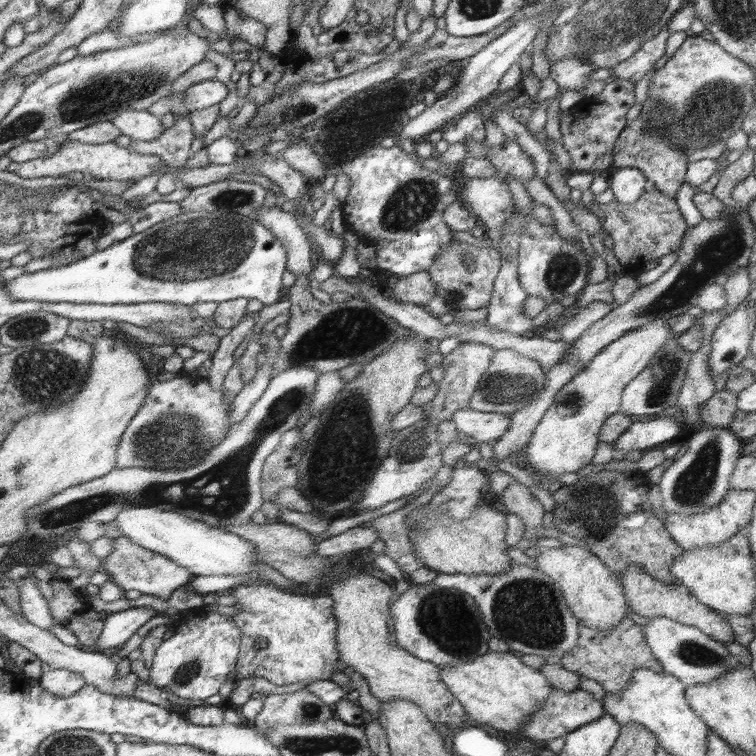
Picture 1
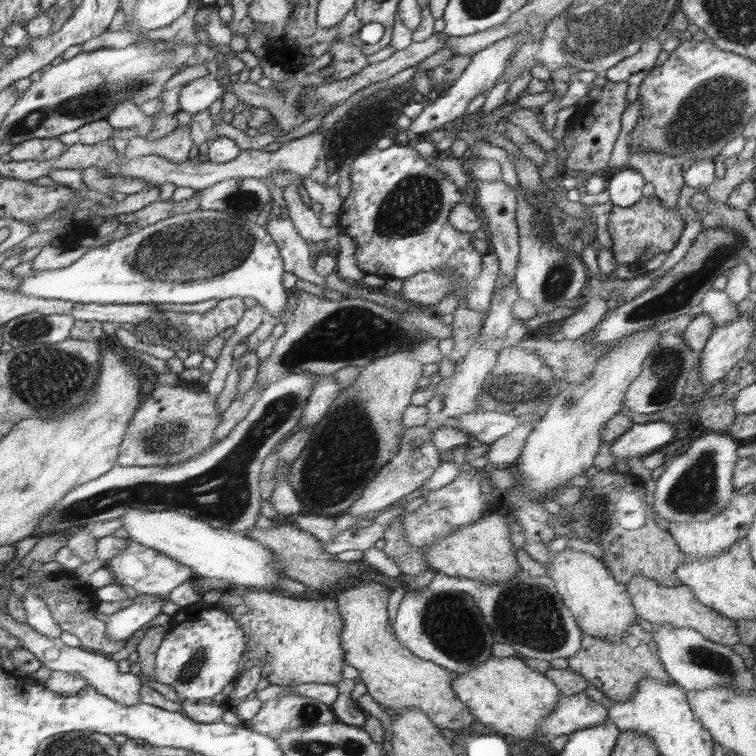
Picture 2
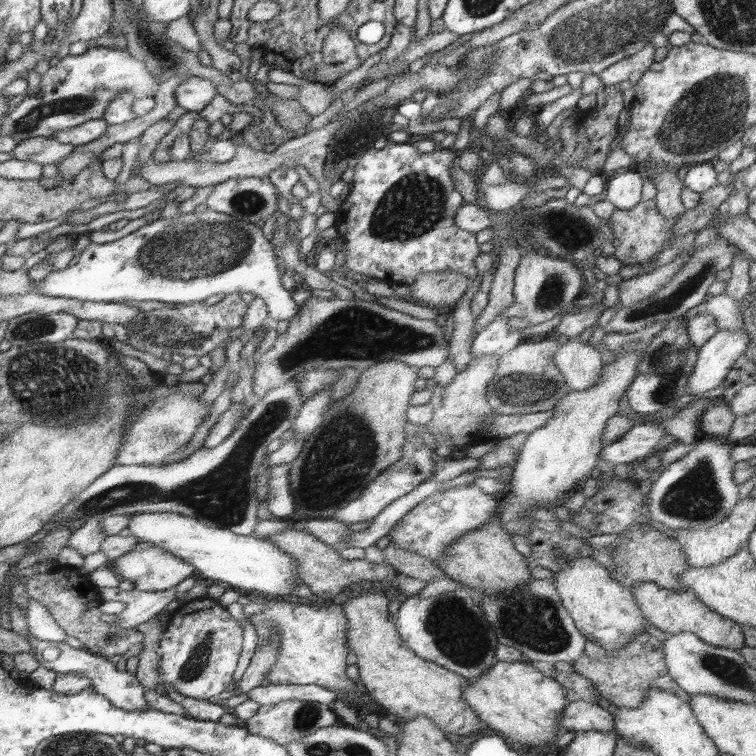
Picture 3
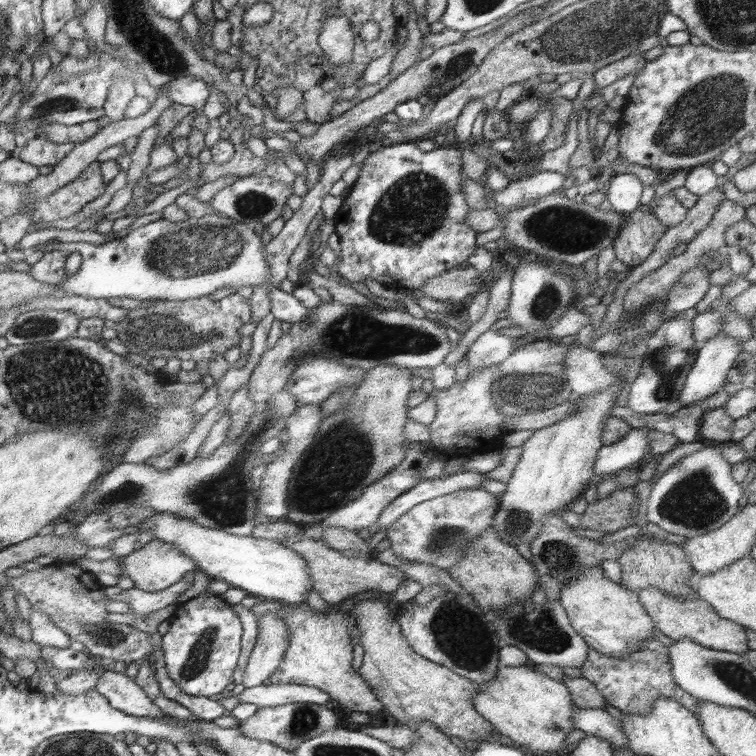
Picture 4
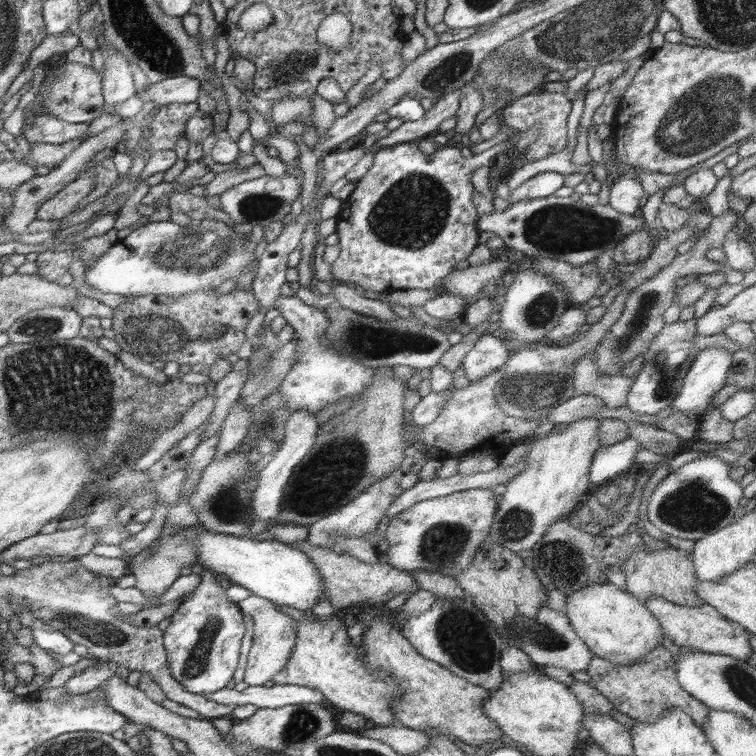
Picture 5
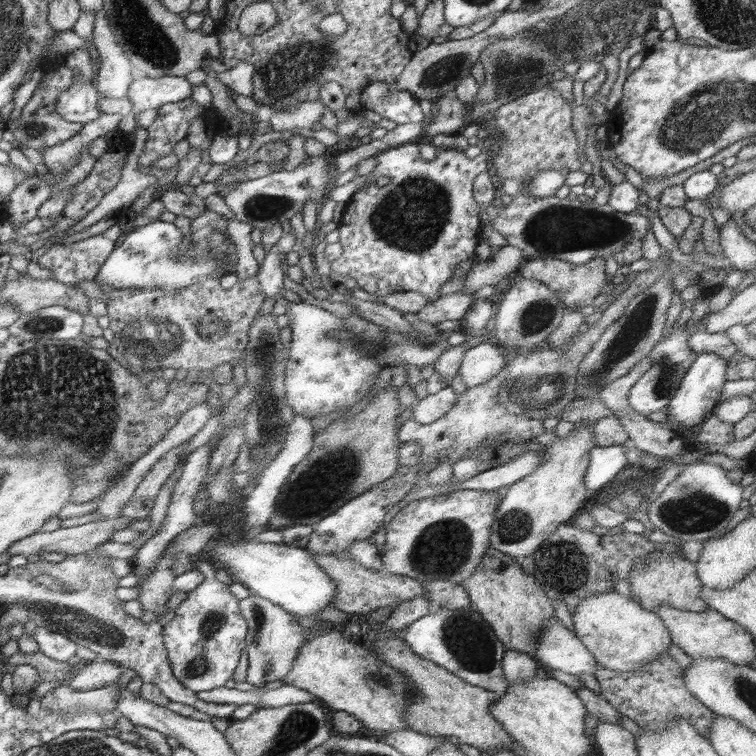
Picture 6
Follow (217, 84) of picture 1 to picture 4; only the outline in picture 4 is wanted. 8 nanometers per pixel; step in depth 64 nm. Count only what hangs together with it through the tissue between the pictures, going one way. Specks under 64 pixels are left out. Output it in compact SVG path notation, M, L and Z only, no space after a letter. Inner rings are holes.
M181 76L172 79L165 84L165 87L159 87L163 90L170 101L184 106L195 106L201 109L210 96L210 85L202 80L198 80L193 76Z

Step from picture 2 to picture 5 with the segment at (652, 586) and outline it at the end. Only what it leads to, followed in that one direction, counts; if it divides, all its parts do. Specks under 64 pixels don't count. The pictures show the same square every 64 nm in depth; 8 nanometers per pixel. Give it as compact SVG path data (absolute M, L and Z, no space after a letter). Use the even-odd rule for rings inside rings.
M648 597L644 603L659 620L660 626L663 626L664 636L678 647L690 647L692 651L708 654L725 654L735 658L736 661L747 661L753 653L748 640L749 633L740 624L721 616L709 604L703 603L700 607L684 607L664 601L664 598L660 597Z

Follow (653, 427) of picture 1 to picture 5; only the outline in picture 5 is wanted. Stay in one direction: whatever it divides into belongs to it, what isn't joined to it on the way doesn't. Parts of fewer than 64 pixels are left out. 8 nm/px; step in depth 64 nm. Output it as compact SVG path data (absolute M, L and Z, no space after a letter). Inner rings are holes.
M630 436L612 446L601 444L591 464L592 490L624 475L624 472L634 464L634 455L640 448L639 442Z

